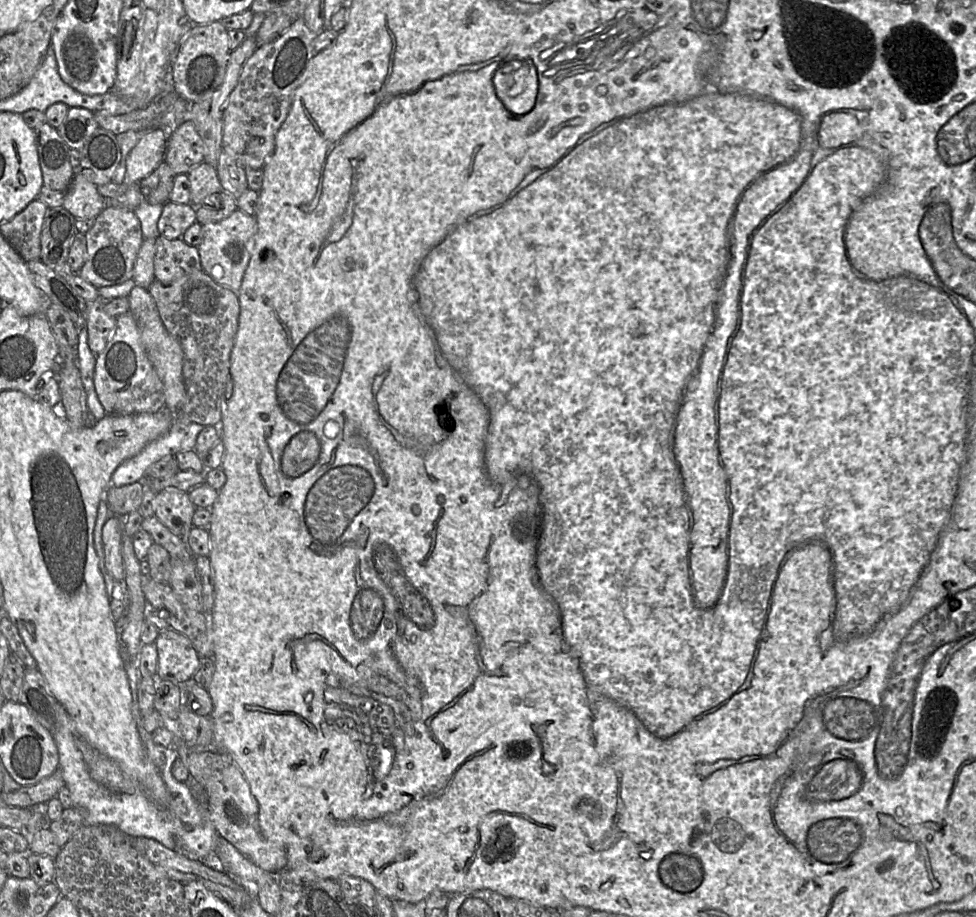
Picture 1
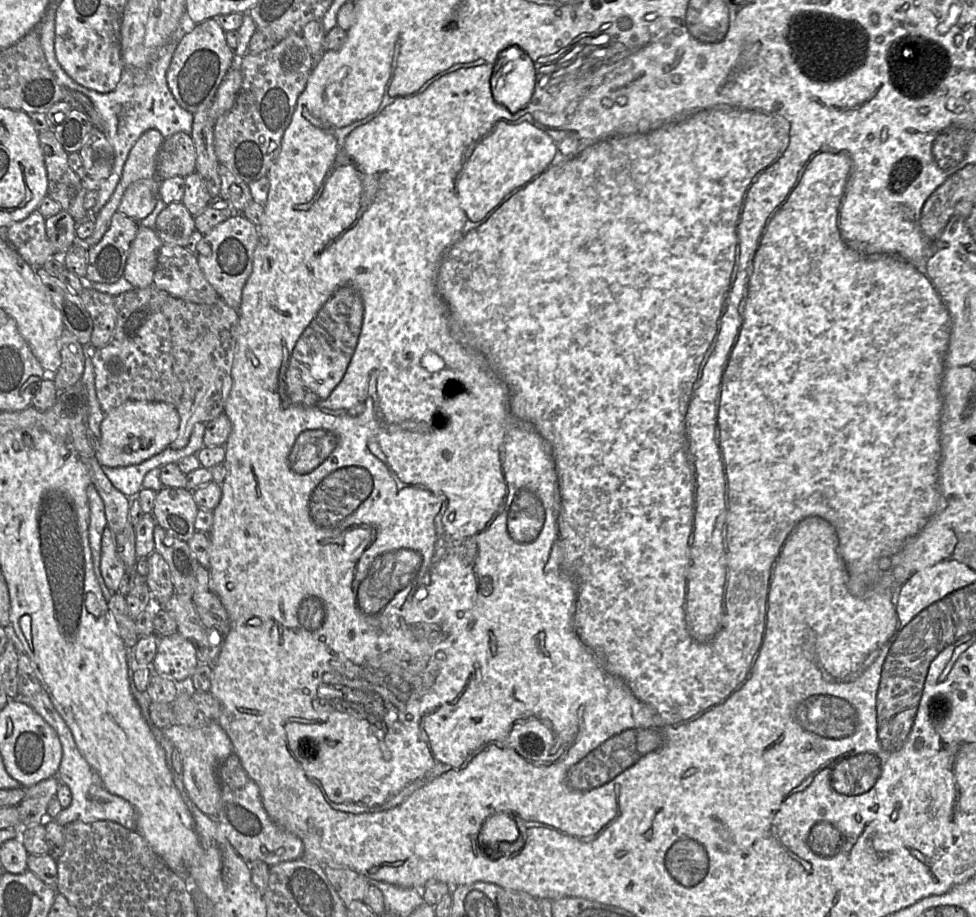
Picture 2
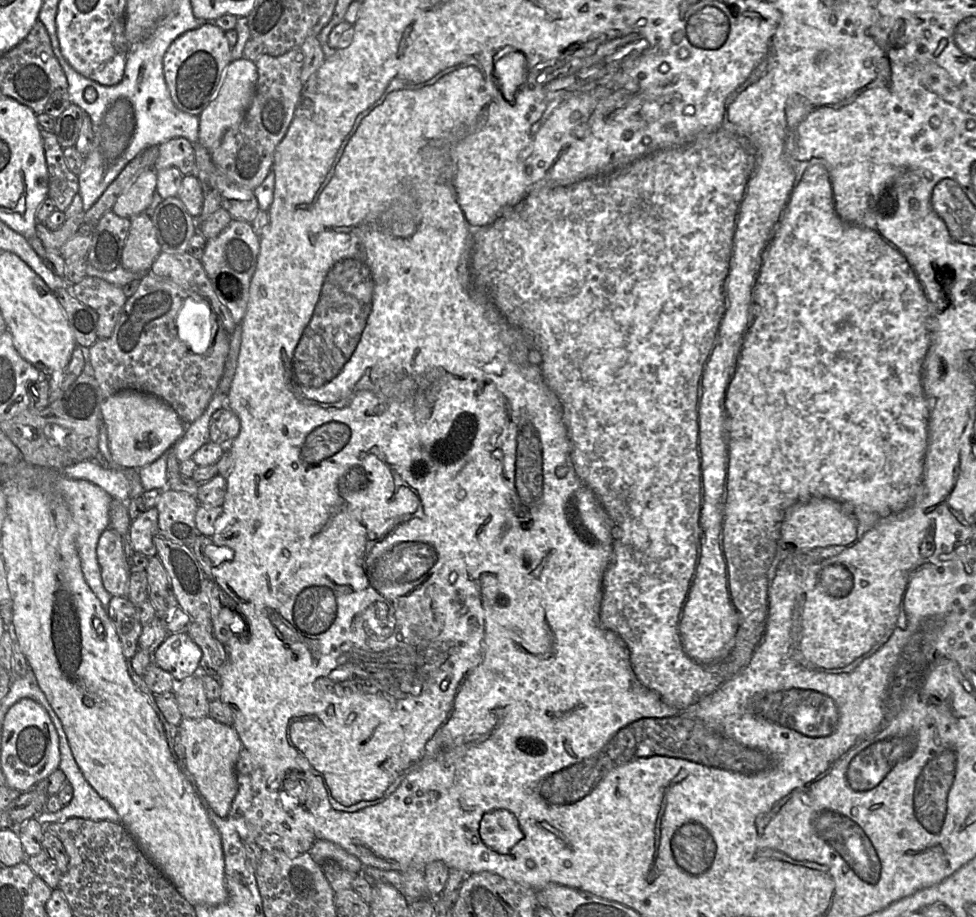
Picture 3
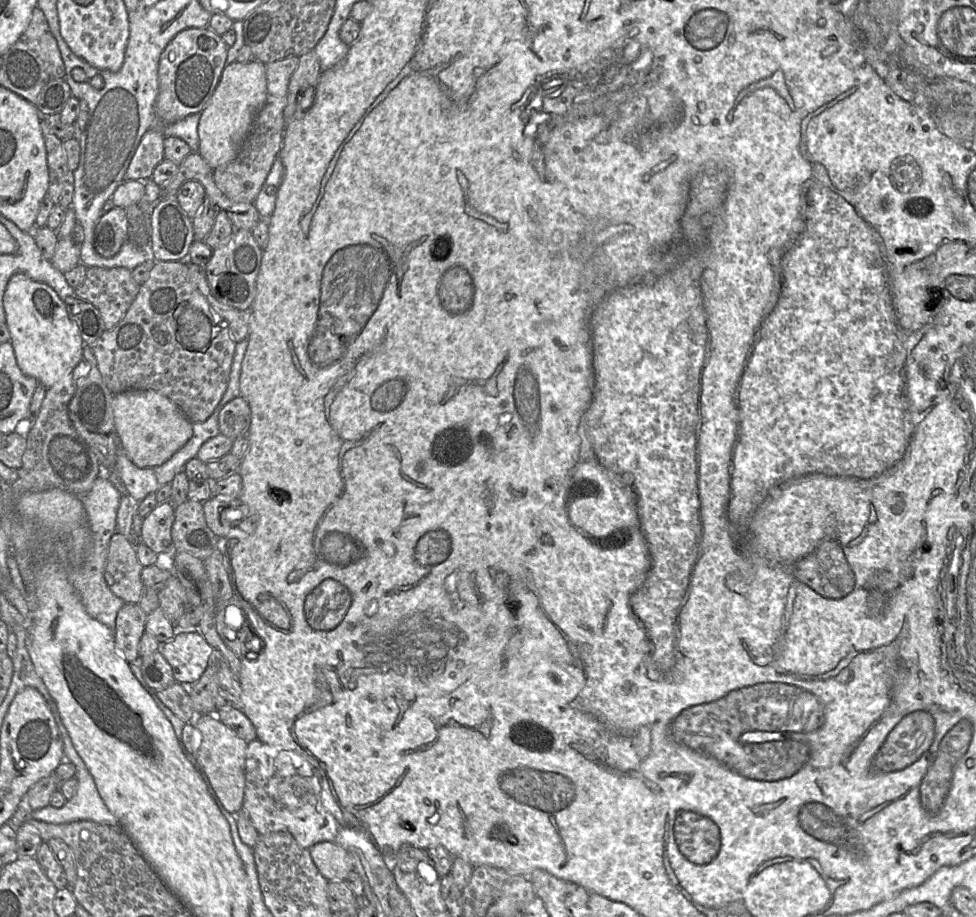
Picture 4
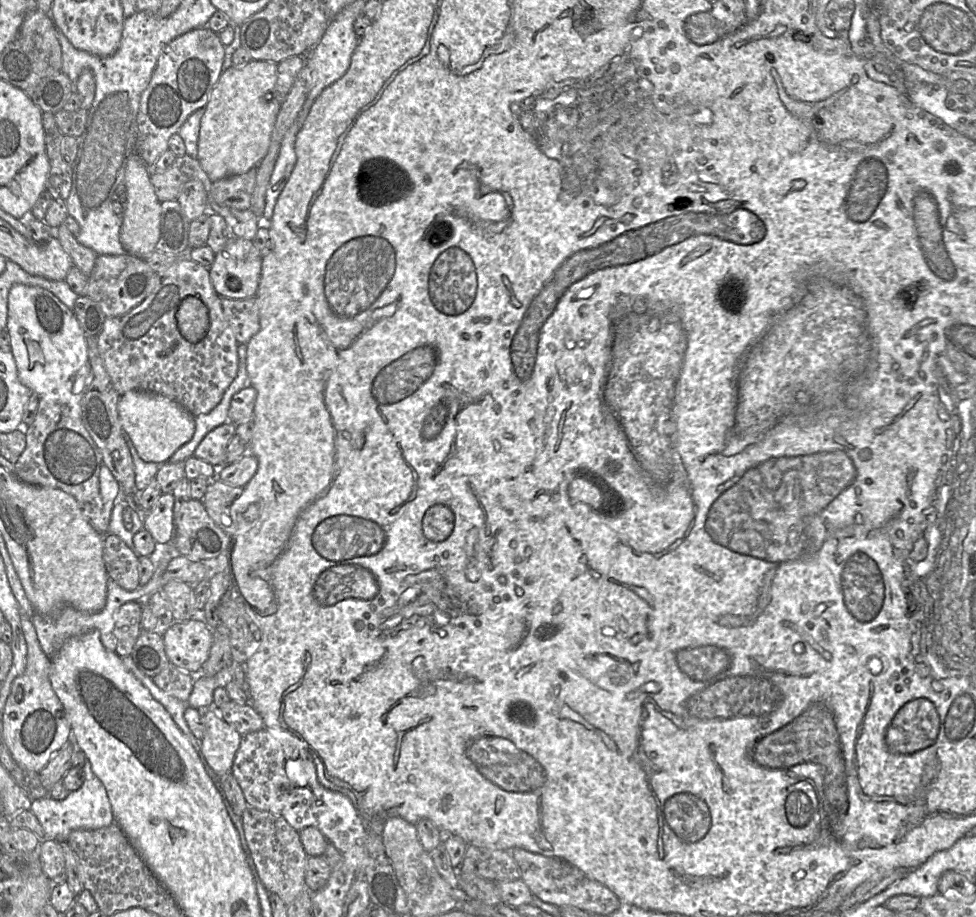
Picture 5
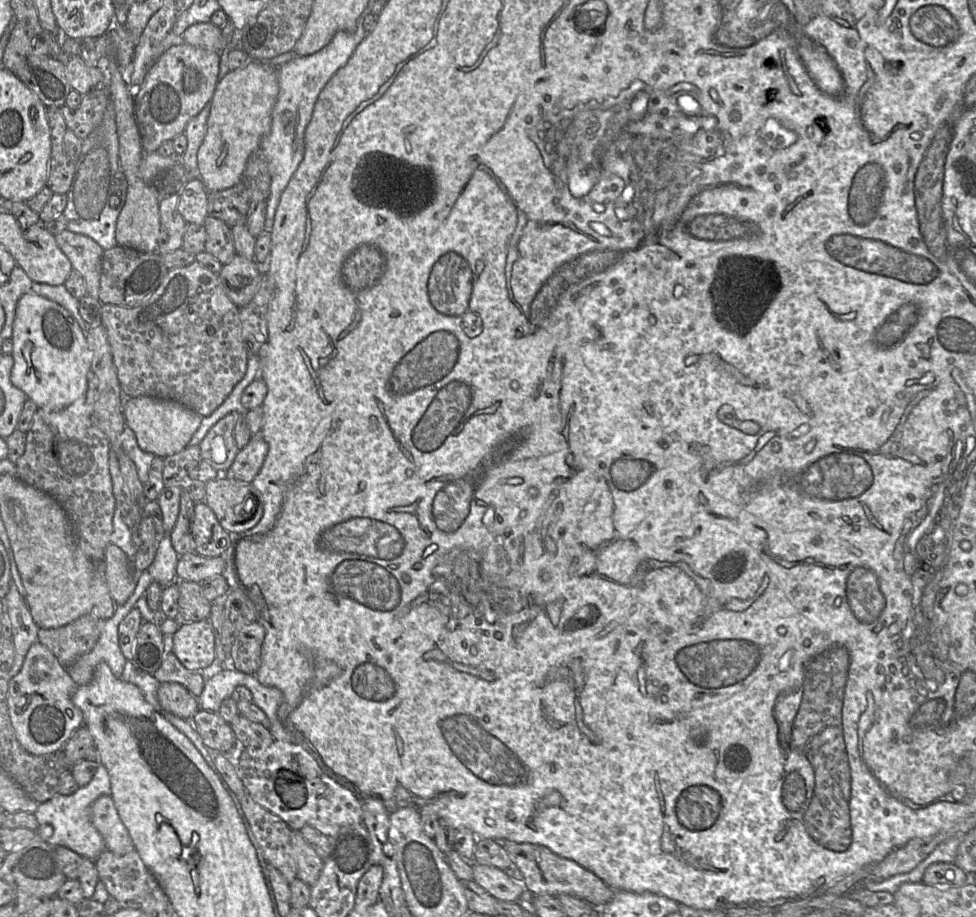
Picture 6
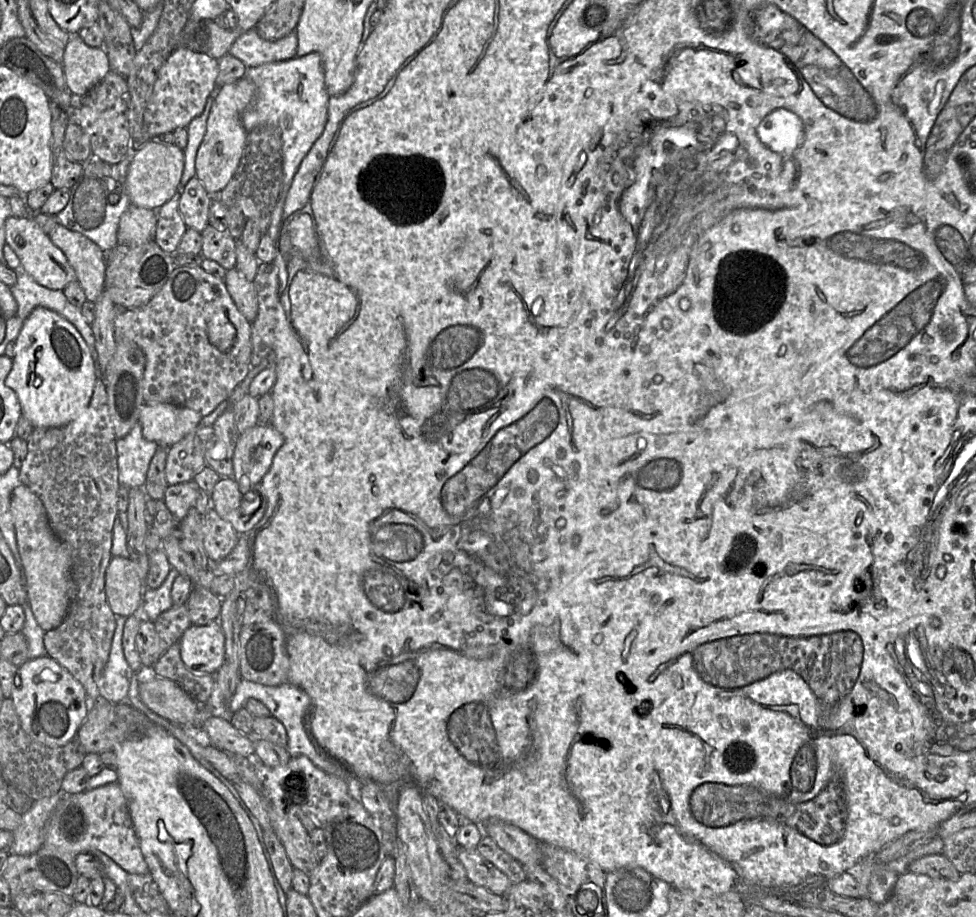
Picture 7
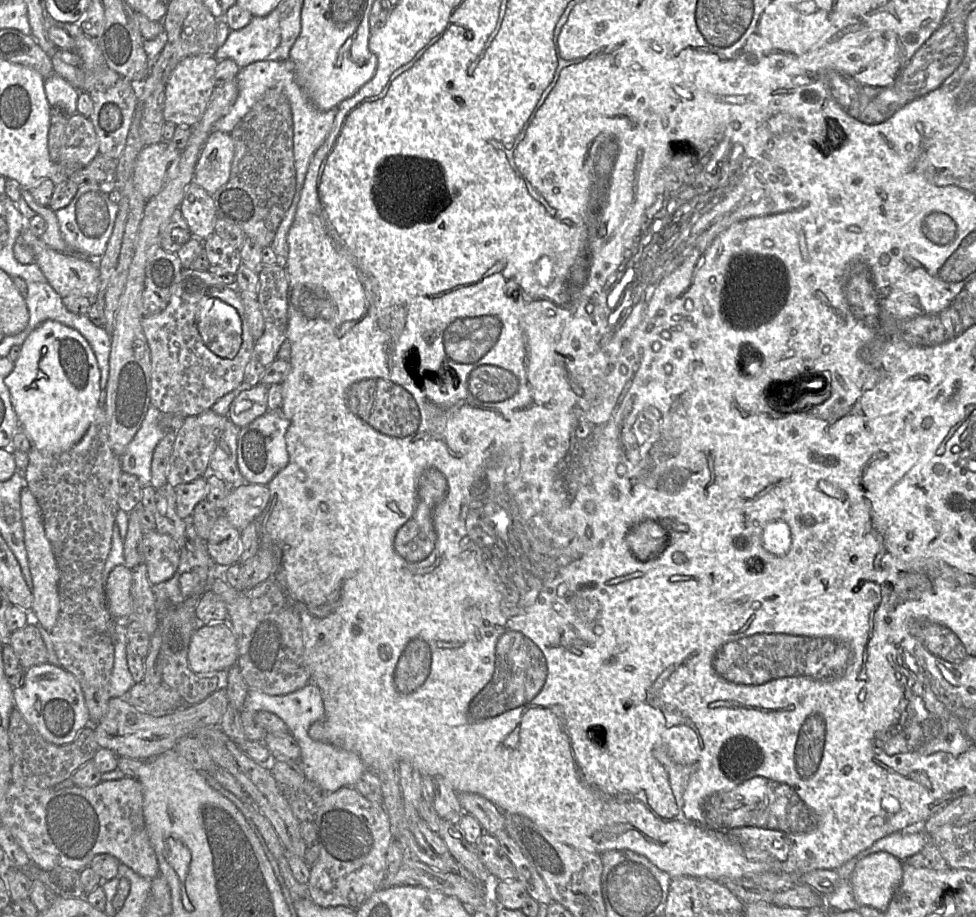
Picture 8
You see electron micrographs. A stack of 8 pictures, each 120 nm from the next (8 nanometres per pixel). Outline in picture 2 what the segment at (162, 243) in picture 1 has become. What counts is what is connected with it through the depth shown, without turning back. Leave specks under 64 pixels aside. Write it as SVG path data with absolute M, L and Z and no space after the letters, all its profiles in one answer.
M178 245L161 246L153 285L176 298L196 304L211 305L219 297L204 277L197 257L185 247Z

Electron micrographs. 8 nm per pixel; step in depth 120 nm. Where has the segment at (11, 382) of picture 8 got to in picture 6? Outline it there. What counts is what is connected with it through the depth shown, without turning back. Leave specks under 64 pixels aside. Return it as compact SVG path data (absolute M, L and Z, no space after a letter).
M24 294L16 306L11 338L14 364L10 380L37 408L57 413L71 411L77 402L88 396L91 351L86 335L68 310L42 296Z

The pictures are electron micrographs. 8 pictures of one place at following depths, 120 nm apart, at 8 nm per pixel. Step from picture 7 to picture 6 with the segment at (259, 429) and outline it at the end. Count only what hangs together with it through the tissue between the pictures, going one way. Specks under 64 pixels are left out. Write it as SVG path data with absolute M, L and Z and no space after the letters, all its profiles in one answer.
M260 434L252 435L249 443L238 451L226 478L237 482L252 482L260 471L268 452L268 444Z

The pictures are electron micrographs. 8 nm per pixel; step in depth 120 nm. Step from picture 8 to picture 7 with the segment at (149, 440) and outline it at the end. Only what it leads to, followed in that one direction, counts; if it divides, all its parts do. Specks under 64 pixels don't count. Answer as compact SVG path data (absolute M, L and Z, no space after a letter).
M139 422L125 437L116 440L120 486L144 487L150 461L158 446L144 438Z

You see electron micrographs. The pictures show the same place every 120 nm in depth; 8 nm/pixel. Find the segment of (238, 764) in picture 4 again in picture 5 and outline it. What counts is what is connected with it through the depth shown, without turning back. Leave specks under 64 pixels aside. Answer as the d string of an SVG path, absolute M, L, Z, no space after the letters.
M213 707L202 710L202 722L205 725L205 734L200 741L201 751L210 768L222 777L232 772L242 736Z

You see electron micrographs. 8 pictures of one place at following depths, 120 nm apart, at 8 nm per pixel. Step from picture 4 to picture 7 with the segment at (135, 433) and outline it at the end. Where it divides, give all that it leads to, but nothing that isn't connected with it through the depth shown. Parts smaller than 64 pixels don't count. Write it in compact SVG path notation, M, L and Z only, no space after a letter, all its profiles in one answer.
M146 402L139 423L145 439L159 446L171 447L200 423L202 415L187 407L170 403Z

